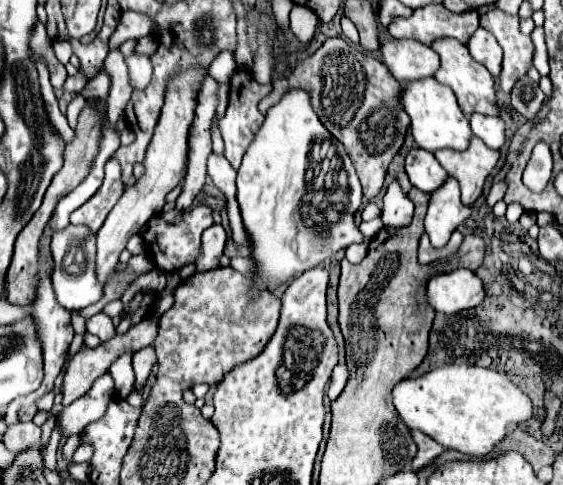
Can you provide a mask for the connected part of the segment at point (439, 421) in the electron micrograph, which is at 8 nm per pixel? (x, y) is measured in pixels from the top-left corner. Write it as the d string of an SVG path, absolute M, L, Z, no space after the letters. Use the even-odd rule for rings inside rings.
M440 365L420 377L406 377L394 387L392 401L408 427L470 457L492 453L494 445L506 435L508 425L532 417L528 395L498 371L486 367Z

